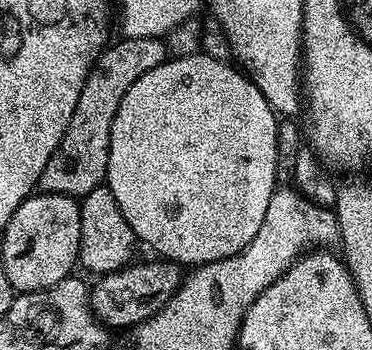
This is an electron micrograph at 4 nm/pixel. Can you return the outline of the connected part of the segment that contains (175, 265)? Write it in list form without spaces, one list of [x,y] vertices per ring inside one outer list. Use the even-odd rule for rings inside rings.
[[[156,259],[155,262],[143,264],[134,263],[113,273],[100,275],[90,287],[91,310],[98,316],[108,329],[128,328],[132,329],[149,319],[157,311],[163,309],[177,288],[183,283],[185,277],[180,263],[170,259]],[[137,264],[137,265],[136,265]],[[180,270],[180,271],[179,271]]]

